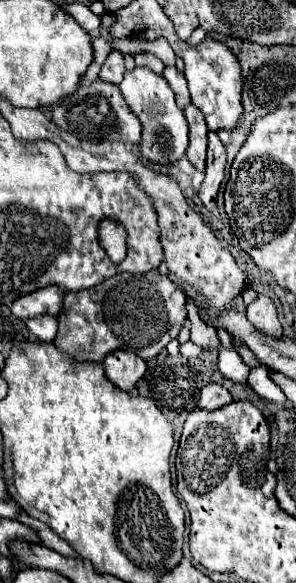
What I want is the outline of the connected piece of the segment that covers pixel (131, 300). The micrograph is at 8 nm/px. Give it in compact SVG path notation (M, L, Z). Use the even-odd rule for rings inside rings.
M157 269L137 275L117 273L87 291L67 293L65 297L67 311L59 315L55 345L77 361L101 363L117 349L135 351L145 361L153 359L179 335L187 319L185 293L169 277L161 277Z

